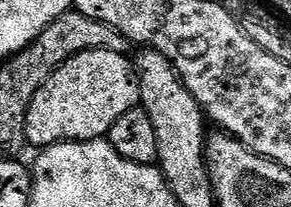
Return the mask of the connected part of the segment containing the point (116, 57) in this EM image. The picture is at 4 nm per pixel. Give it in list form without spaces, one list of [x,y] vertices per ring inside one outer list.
[[[85,50],[74,54],[60,68],[56,68],[43,86],[36,92],[26,117],[26,142],[45,148],[61,142],[96,142],[109,135],[112,124],[124,116],[124,112],[139,109],[142,97],[135,63],[125,58],[122,50]]]

